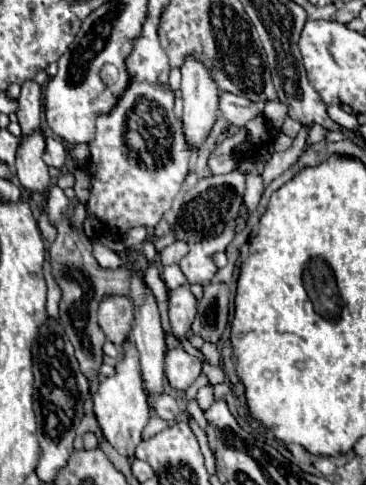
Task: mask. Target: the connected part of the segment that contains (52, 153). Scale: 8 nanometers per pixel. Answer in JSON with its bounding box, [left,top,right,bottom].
[43,137,67,169]

